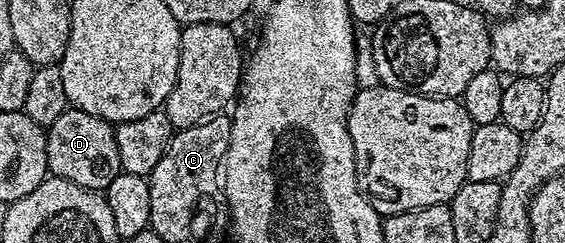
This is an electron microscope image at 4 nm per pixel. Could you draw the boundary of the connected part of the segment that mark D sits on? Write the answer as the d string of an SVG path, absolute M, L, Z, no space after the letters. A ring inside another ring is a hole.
M67 108L60 120L46 130L48 171L53 177L63 178L72 184L95 192L105 191L116 176L123 173L120 152L116 148L114 126L100 116L92 116L83 110Z

